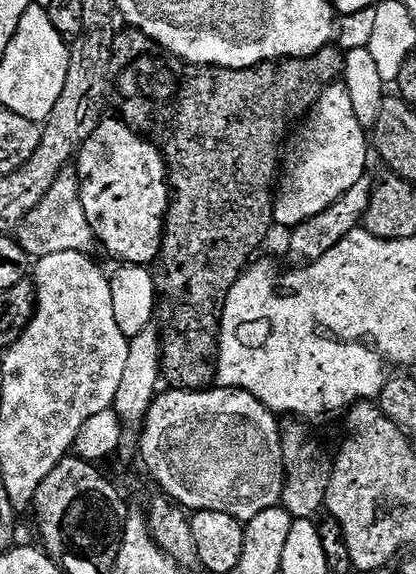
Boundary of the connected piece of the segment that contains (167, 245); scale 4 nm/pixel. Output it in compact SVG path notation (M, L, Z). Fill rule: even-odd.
M329 43L324 49L320 49L309 57L282 57L278 61L264 61L261 65L251 65L245 69L219 69L216 65L190 65L180 57L172 61L151 61L151 59L149 61L120 61L115 66L120 73L120 82L116 81L114 85L114 93L120 96L119 116L141 134L155 138L162 146L164 160L168 163L168 176L172 190L168 203L168 219L164 225L164 243L160 248L158 265L164 268L163 292L165 289L169 299L176 304L172 326L169 327L168 334L165 332L162 337L162 377L171 388L199 391L209 388L216 381L216 362L220 360L220 320L224 314L226 299L234 283L238 283L245 269L249 268L256 248L267 239L268 232L274 229L274 190L278 185L282 150L290 136L290 130L318 103L322 91L326 87L337 84L338 78L344 72L344 58L345 54L335 44ZM148 113L152 113L156 121L148 121Z

